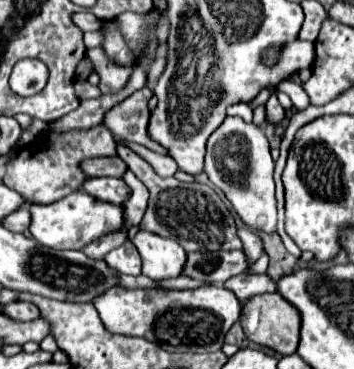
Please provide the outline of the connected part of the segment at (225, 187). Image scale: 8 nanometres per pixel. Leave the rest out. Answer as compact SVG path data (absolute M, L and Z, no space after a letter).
M226 117L224 123L208 139L204 171L210 181L224 191L238 217L250 229L258 229L268 235L276 233L276 197L272 179L274 161L260 127L244 123L240 117Z

